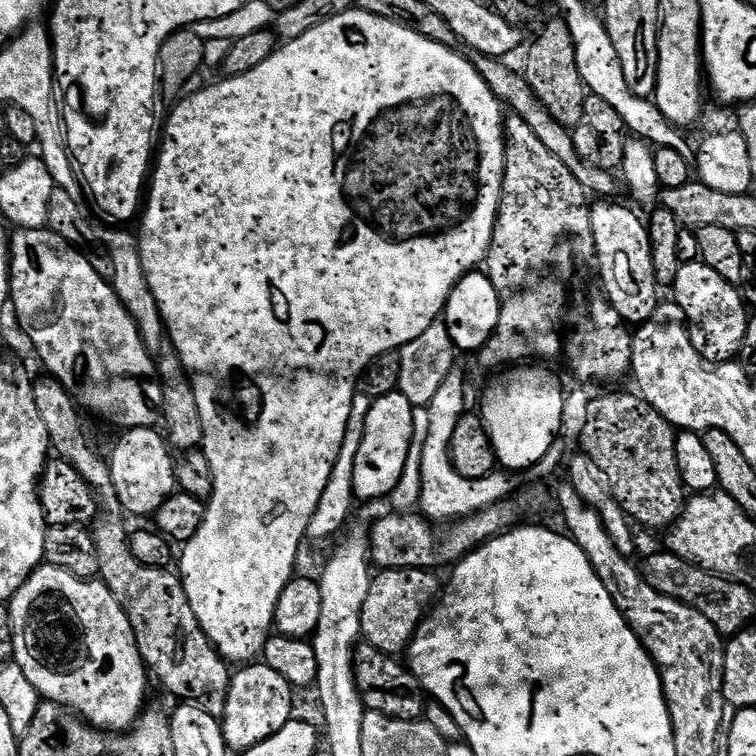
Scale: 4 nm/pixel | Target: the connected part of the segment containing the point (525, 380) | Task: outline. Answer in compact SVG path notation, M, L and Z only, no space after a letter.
M512 366L501 371L500 376L478 400L478 415L484 421L486 430L490 434L490 442L494 446L496 463L501 469L517 474L523 470L530 470L538 464L550 450L550 446L561 435L560 423L564 420L564 388L560 380L551 372L548 366Z

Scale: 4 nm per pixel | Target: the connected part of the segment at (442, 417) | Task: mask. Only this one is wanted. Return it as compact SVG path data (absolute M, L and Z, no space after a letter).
M455 370L449 374L427 407L414 407L414 438L411 439L409 457L398 486L388 497L389 503L393 504L397 513L406 514L413 511L413 507L420 500L419 511L429 521L451 522L462 516L480 512L483 508L489 508L491 504L498 504L513 495L511 492L515 490L516 484L512 481L515 479L511 475L493 474L471 480L462 478L462 474L454 470L448 443L454 434L454 426L458 426L460 419L466 415L464 400L473 405L478 398L477 392L470 388L464 392L464 376L460 372Z

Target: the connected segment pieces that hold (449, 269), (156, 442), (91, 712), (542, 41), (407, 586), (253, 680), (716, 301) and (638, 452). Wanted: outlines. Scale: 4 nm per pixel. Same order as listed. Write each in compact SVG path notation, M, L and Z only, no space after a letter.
M358 7L351 8L348 12L338 14L318 26L314 30L306 30L298 38L281 43L260 66L256 66L249 73L241 76L229 76L221 78L217 84L196 92L193 96L185 95L179 101L180 105L168 116L168 125L163 125L164 145L159 145L158 155L154 160L154 171L150 176L150 187L146 192L146 207L139 221L138 239L140 242L140 253L142 264L146 270L147 281L150 288L154 290L154 298L158 298L158 310L164 319L166 336L171 341L176 352L180 355L185 370L191 374L194 394L197 396L198 413L202 418L202 430L204 441L202 451L206 462L210 462L210 474L212 475L212 494L206 501L202 526L198 526L198 534L190 538L188 544L183 545L181 554L178 556L178 575L184 583L186 598L190 598L190 610L194 610L194 618L198 618L198 626L210 638L210 642L217 652L224 657L225 661L236 666L244 666L255 661L261 655L266 646L270 633L276 623L276 607L278 598L282 598L282 590L286 590L288 583L294 579L296 568L296 555L300 552L300 543L304 536L309 535L311 518L321 511L320 500L325 499L324 491L328 481L331 479L331 471L334 470L339 458L339 450L342 448L343 439L346 437L346 426L350 421L351 404L358 393L358 381L360 375L367 370L370 362L387 352L395 352L404 348L407 343L413 342L420 334L429 329L430 324L441 319L446 302L454 290L454 286L467 272L479 269L485 263L488 247L494 234L494 226L500 209L502 198L502 182L504 181L504 122L506 119L505 109L500 100L490 90L482 78L482 74L476 69L471 59L467 60L460 52L455 52L455 47L447 44L439 44L398 22L390 22L386 18L378 18L369 12L363 12Z
M130 428L119 435L120 441L113 446L110 455L110 467L120 507L129 517L155 517L162 502L166 502L166 498L170 498L178 488L173 449L156 428Z
M45 562L39 568L35 568L32 571L30 578L12 596L10 601L10 615L12 618L12 654L14 662L18 667L22 668L22 673L26 674L26 678L30 680L30 685L34 686L34 690L45 701L62 704L64 707L72 709L81 720L91 724L93 728L111 730L116 734L123 733L140 719L146 707L146 701L144 699L148 696L150 673L142 658L142 654L138 650L138 642L134 638L134 630L130 626L130 618L126 618L126 614L122 610L118 598L114 598L114 594L104 584L103 580L99 578L83 580L80 577L76 577L60 564L56 565L51 564L51 562Z
M563 18L546 20L543 21L544 29L537 34L536 41L528 48L528 57L524 60L522 75L540 99L540 105L550 110L556 121L571 130L576 125L584 123L585 84L583 78L579 76L570 26Z
M385 568L372 577L370 594L362 606L360 634L367 643L388 656L403 653L424 621L426 613L441 595L442 580L427 568Z
M263 662L249 663L237 672L240 673L231 677L228 686L222 723L229 749L233 753L242 754L250 746L258 746L258 742L282 730L282 726L286 726L293 719L294 689L290 682L286 682L286 678L282 678L282 674L278 674L278 670Z
M703 262L681 264L674 285L674 303L684 312L684 318L694 342L694 350L711 364L727 364L740 354L742 338L746 338L746 326L750 309L737 285L726 282L722 274L710 270Z
M608 392L605 396L600 396L597 400L592 400L588 404L588 421L584 424L584 429L580 432L580 444L583 455L592 459L594 466L598 466L598 470L602 470L604 481L610 486L610 490L614 494L614 498L622 506L622 510L628 516L629 520L640 524L644 528L661 528L667 529L677 518L684 508L686 503L686 489L682 482L682 474L678 470L678 454L676 453L676 437L678 435L677 429L673 428L672 423L666 418L662 418L662 414L658 414L658 410L654 406L650 406L644 401L643 396L633 394L631 396L628 392Z

